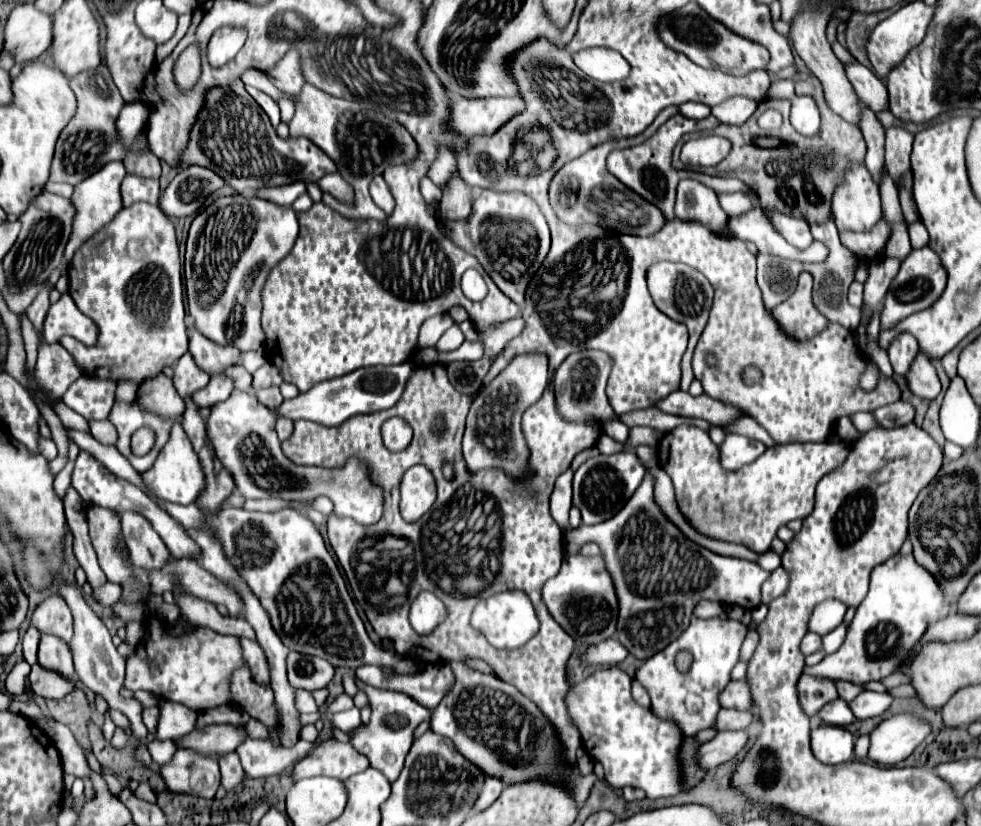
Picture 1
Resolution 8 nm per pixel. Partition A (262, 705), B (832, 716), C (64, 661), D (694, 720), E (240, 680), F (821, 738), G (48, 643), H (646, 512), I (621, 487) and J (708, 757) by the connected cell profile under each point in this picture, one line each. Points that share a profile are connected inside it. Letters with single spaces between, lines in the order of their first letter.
A E
B
C G
D
F
H
I
J

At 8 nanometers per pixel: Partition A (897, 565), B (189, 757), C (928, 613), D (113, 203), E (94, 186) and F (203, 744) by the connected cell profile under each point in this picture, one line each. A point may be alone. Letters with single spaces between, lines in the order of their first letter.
A C
B
D E
F

